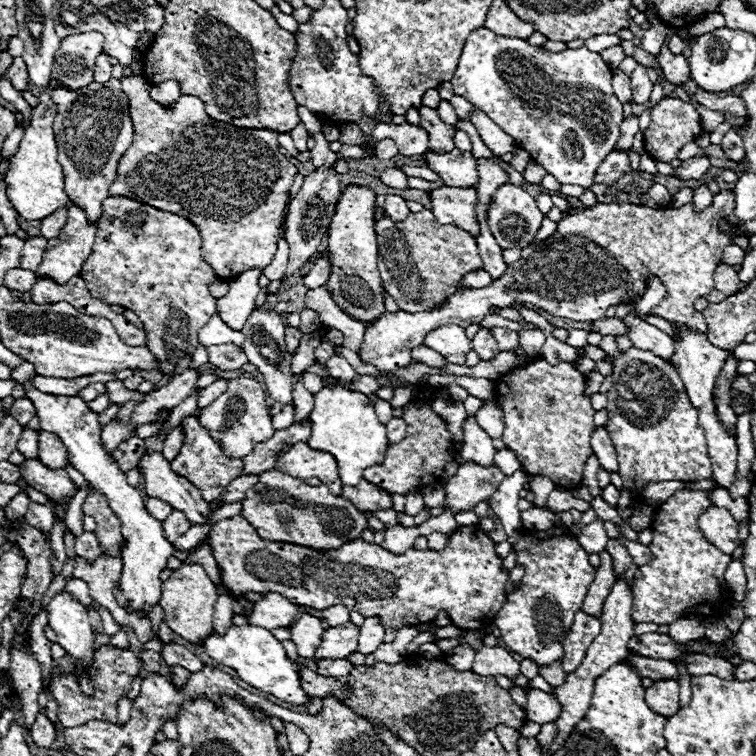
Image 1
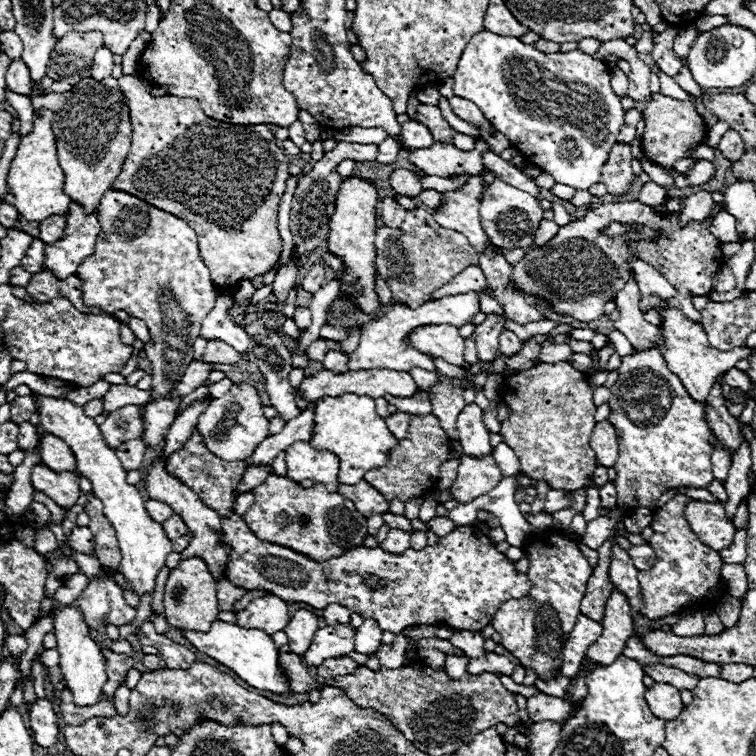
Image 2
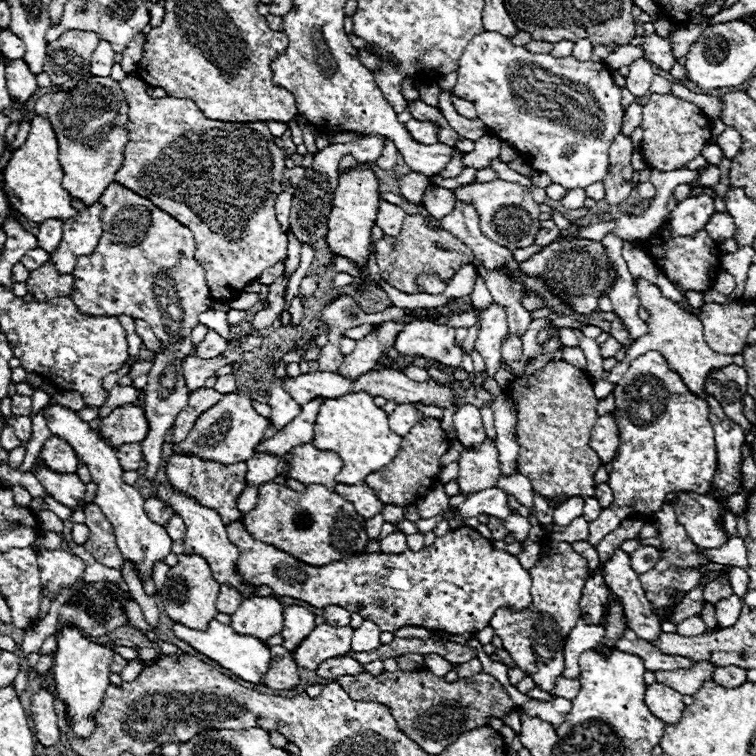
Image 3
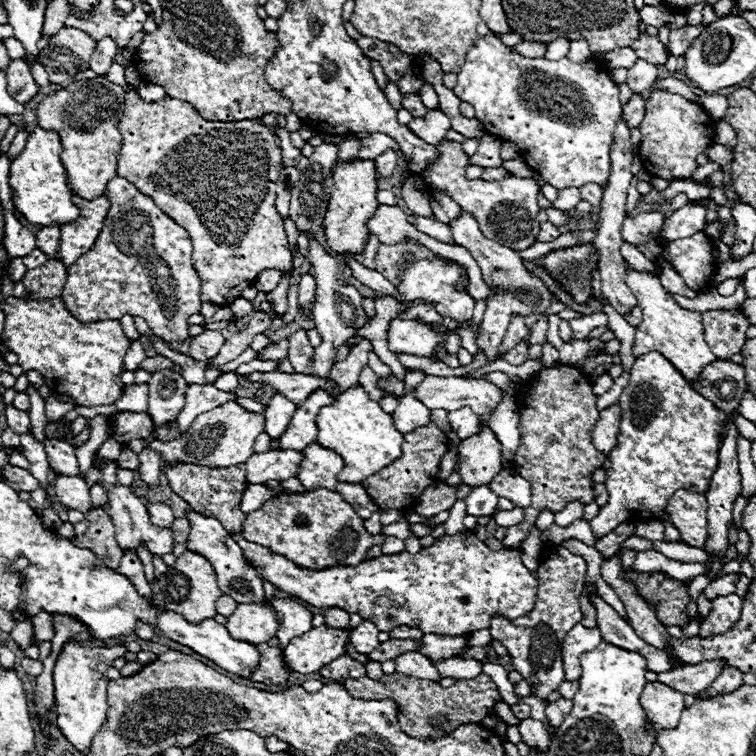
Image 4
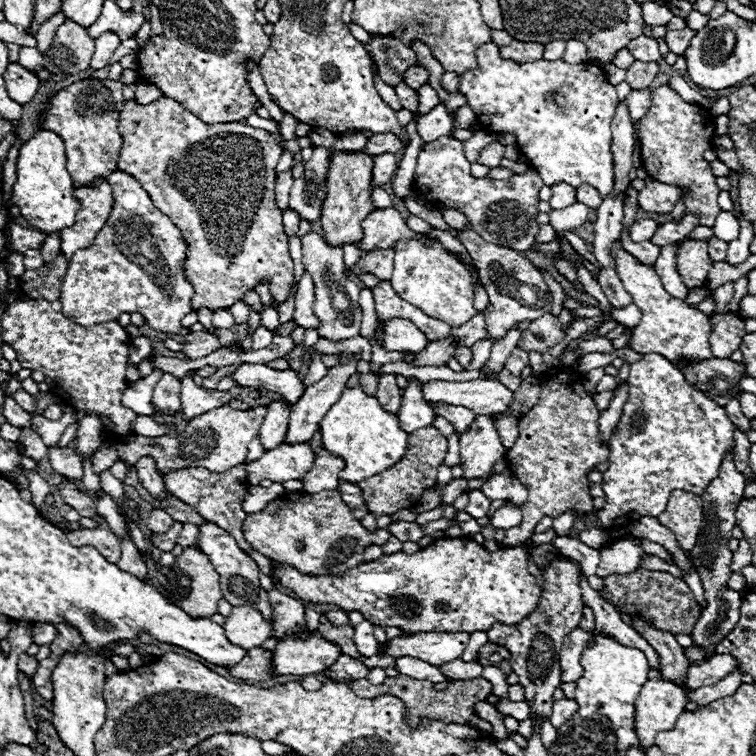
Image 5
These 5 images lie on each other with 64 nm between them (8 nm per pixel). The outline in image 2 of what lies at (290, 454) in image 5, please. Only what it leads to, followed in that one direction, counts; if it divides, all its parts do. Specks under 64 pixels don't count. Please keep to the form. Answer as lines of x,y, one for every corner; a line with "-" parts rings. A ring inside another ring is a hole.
248,466
244,478
242,478
240,486
238,486
238,494
256,488
256,486
262,484
270,474
272,474
272,466

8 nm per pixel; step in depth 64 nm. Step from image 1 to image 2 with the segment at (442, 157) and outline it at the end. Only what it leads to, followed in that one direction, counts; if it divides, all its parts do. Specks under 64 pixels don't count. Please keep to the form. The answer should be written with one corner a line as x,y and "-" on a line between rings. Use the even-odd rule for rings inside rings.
484,140
476,142
476,148
470,152
462,152
456,146
442,146
440,142
434,142
430,148
420,150
408,150
408,162
414,164
418,170
426,172
428,176
456,176
456,174
468,174
474,176
480,170
484,170
482,154
490,150
490,146

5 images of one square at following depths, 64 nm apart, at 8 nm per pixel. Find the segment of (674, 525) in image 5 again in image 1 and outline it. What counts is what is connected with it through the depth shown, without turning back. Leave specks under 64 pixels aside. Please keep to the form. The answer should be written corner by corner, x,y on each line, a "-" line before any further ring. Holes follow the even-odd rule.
710,506
706,512
702,512
702,516
698,516
698,528
702,530
704,538
708,542
714,542
714,546
718,546
718,550
722,550
724,554
732,554
740,544
738,522
726,508

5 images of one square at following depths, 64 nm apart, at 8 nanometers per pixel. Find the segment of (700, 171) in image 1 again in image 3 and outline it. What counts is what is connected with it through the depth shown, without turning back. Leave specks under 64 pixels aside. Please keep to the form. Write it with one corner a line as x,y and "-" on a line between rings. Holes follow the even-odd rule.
706,166
706,170
700,174
700,180
698,182
694,182
694,184
700,184
700,186
714,186
714,184
718,184
718,180
720,180
720,170
718,170
718,166

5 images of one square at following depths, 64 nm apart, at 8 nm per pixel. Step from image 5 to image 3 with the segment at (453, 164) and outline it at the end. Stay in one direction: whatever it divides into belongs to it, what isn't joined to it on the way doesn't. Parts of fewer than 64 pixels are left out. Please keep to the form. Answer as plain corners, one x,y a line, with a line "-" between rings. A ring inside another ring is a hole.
454,146
454,158
450,158
446,168
438,176
442,176
442,178
456,178
462,170
464,170
464,166
462,166
462,152
-
494,180
494,182
472,182
466,186
458,186
454,196
462,202
470,202
480,216
480,230
494,242
502,246
510,246
510,250
526,248
534,244
534,238
540,230
540,206
534,202
530,188
520,186
516,182

